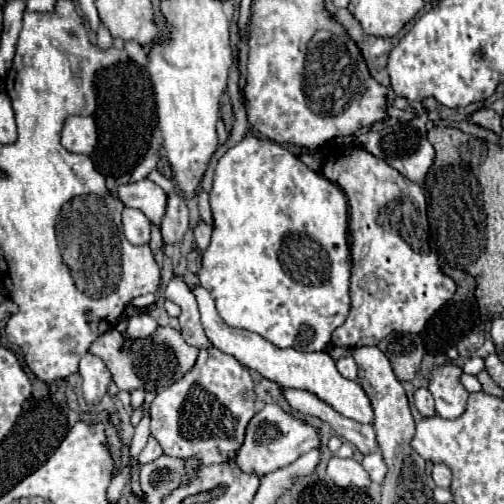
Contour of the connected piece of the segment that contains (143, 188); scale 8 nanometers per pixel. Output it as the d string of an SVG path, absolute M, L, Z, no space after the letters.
M141 180L137 184L127 184L117 188L117 194L125 206L139 208L151 220L151 224L161 224L167 210L167 194L155 182Z

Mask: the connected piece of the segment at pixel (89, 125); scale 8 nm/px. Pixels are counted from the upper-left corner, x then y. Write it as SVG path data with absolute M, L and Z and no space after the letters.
M71 116L65 122L61 144L73 154L91 154L97 144L97 126L91 116Z

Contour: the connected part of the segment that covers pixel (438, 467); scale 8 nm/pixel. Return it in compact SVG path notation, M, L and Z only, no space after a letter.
M435 464L431 474L433 474L433 480L439 488L449 488L451 486L451 470L445 464Z

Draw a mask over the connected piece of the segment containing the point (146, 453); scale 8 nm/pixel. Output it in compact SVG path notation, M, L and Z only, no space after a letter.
M149 436L149 442L147 442L147 446L143 448L143 452L141 452L141 456L139 456L139 462L141 462L141 464L149 464L149 462L153 462L155 458L159 458L161 454L163 454L163 450L161 450L159 442L157 442L153 436Z

